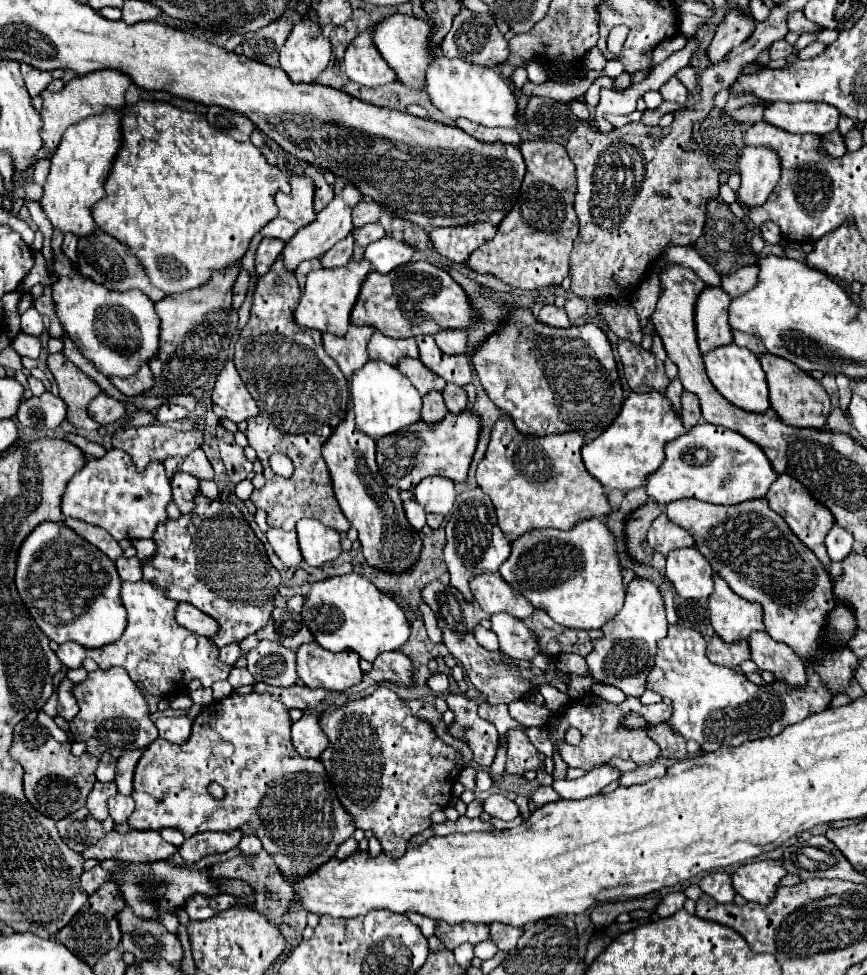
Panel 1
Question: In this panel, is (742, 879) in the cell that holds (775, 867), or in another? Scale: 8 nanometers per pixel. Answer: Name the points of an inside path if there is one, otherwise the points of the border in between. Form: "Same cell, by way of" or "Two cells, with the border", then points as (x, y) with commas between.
Same cell, by way of (757, 869)

